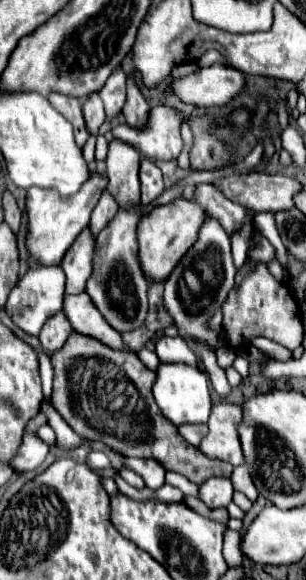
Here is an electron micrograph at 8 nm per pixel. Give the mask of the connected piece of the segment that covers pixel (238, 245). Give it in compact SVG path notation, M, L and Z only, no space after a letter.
M246 222L246 224L242 224L242 230L236 232L234 238L230 238L232 240L232 258L234 258L234 266L236 268L242 268L242 264L246 262L248 240L250 240L252 228L254 228L254 224L252 222Z

